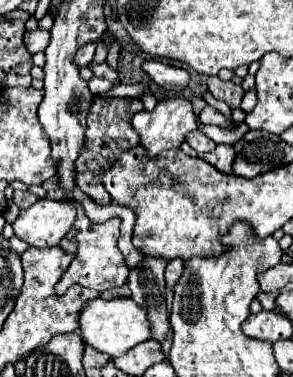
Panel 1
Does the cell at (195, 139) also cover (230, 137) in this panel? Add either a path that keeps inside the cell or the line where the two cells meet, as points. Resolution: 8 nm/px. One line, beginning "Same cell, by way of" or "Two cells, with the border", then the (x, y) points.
Two cells, with the border (198, 130), (201, 131), (203, 135), (209, 137), (209, 139), (212, 139), (217, 145)

